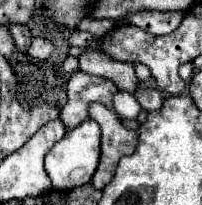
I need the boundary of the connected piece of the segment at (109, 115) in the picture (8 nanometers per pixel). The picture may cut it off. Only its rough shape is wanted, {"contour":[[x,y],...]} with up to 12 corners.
{"contour":[[97,103],[89,115],[101,125],[101,161],[91,183],[103,189],[119,159],[137,149],[139,129]]}

